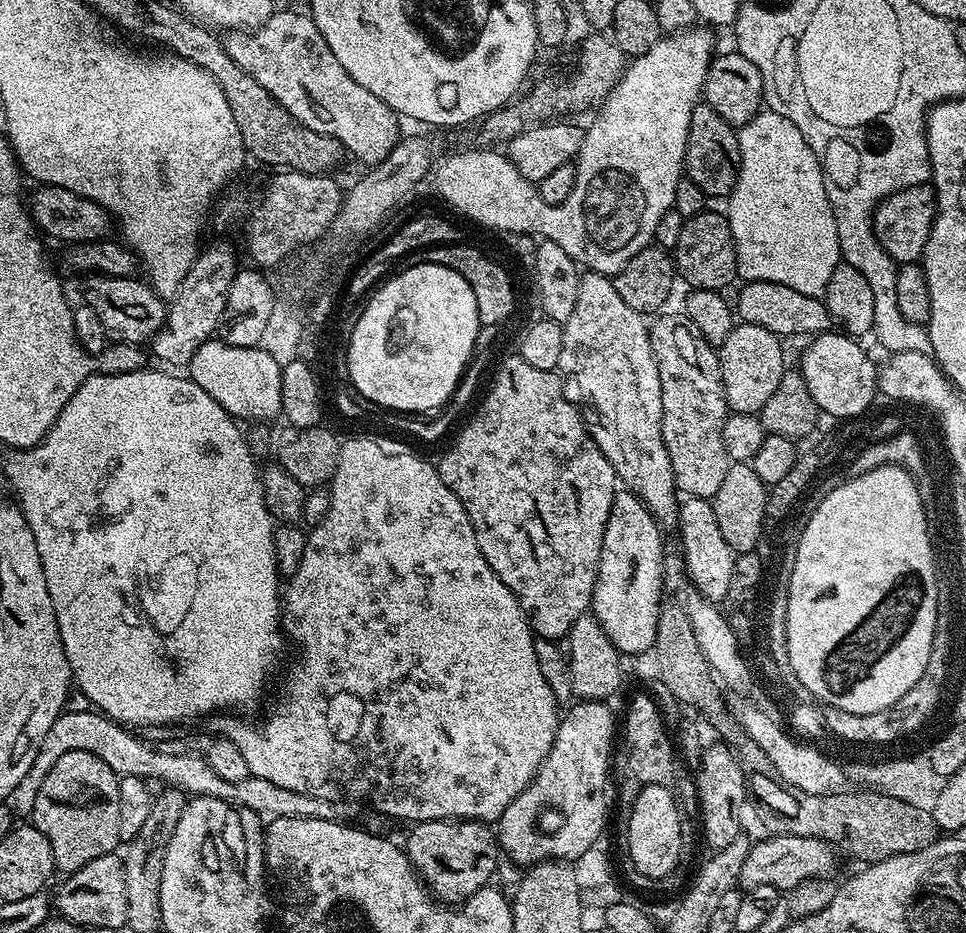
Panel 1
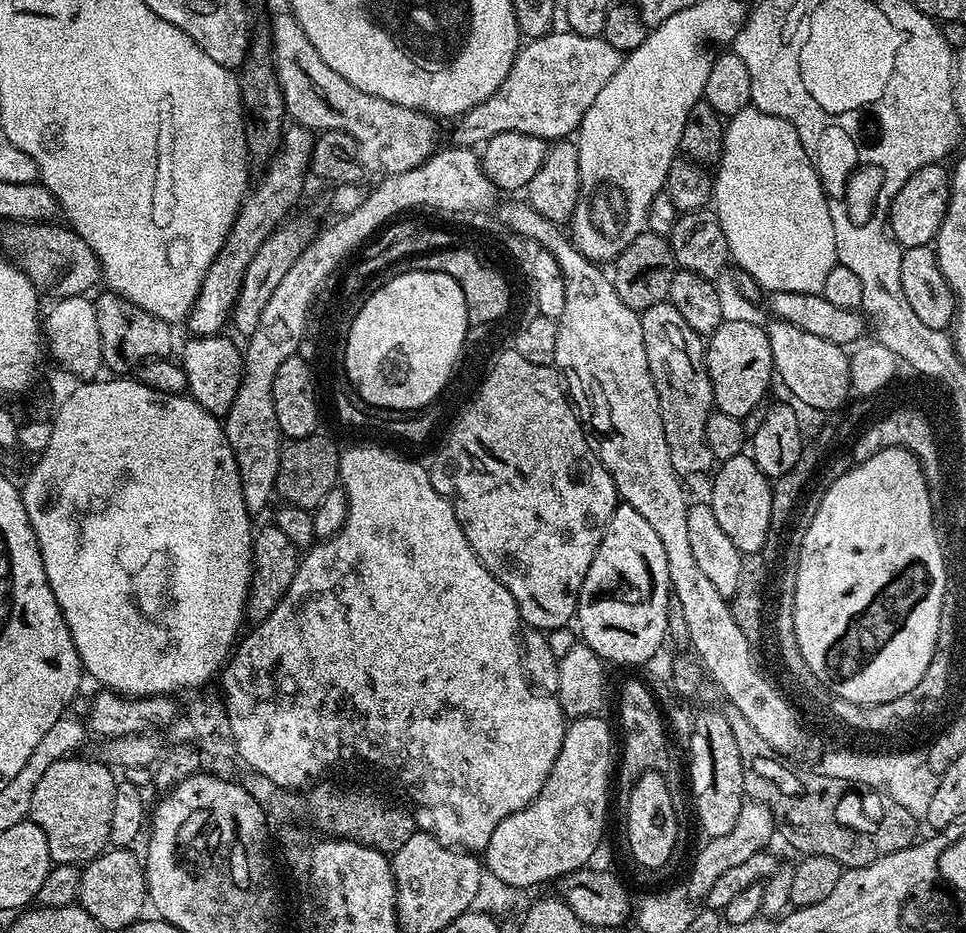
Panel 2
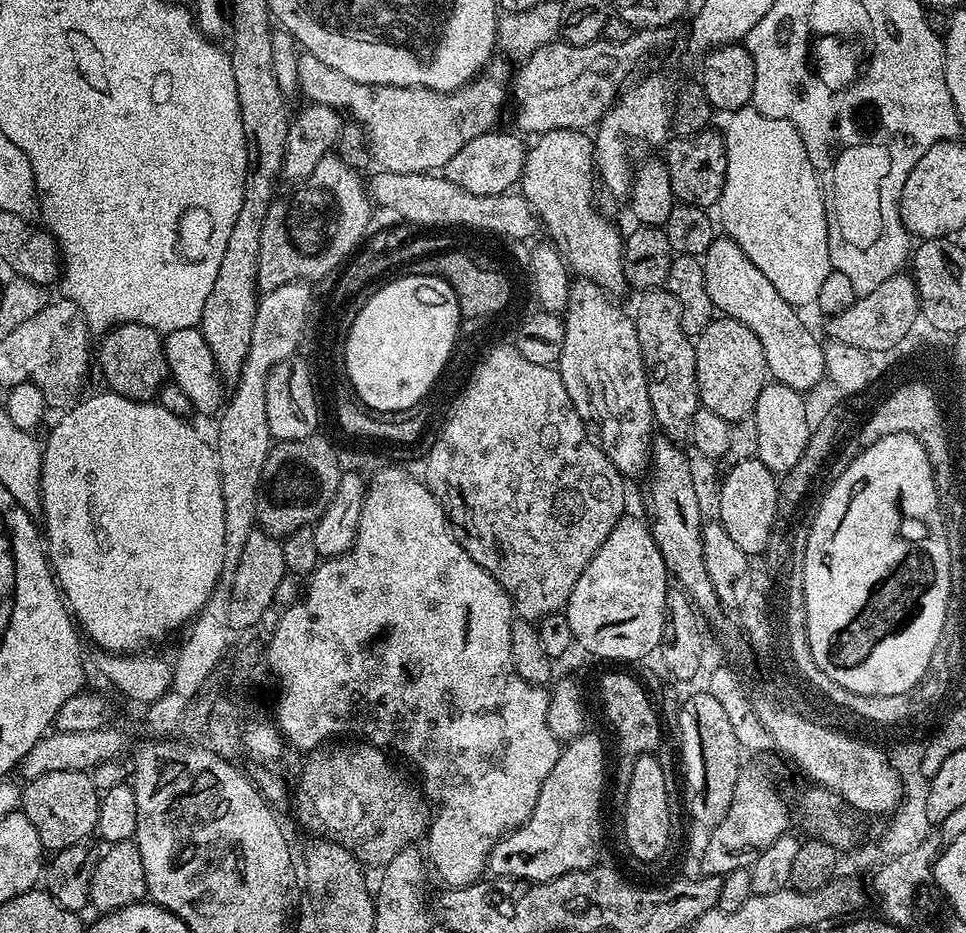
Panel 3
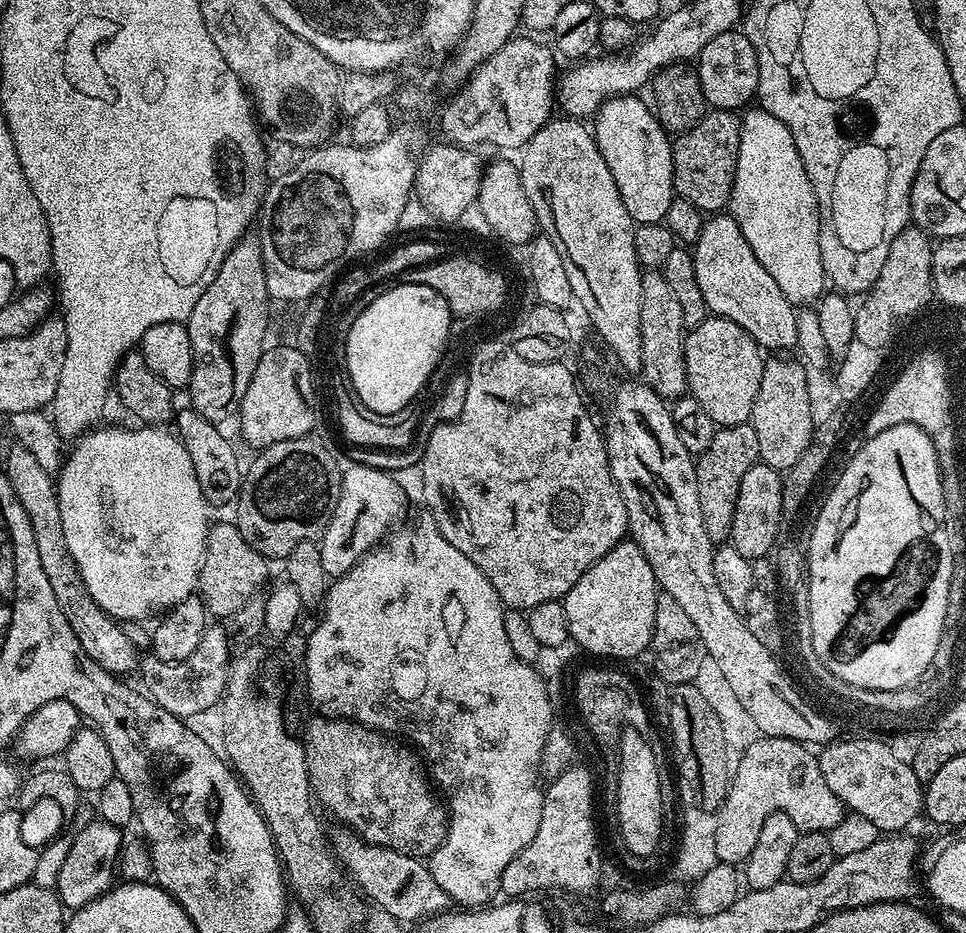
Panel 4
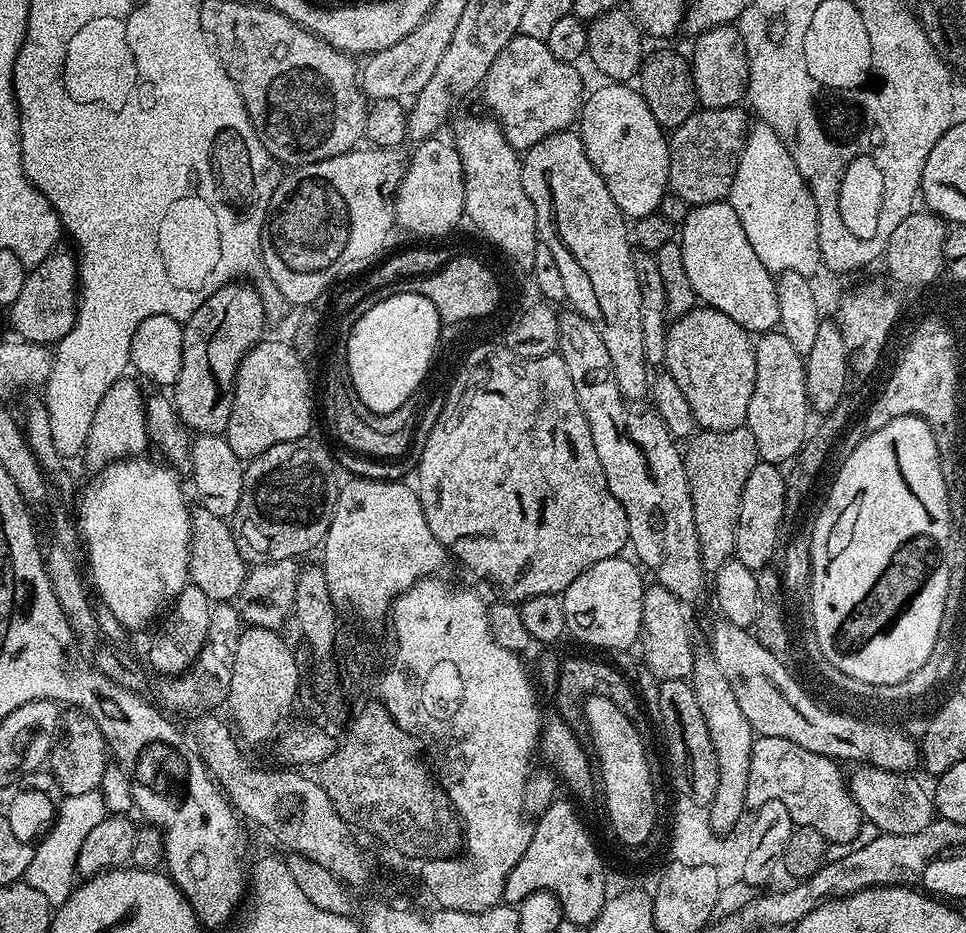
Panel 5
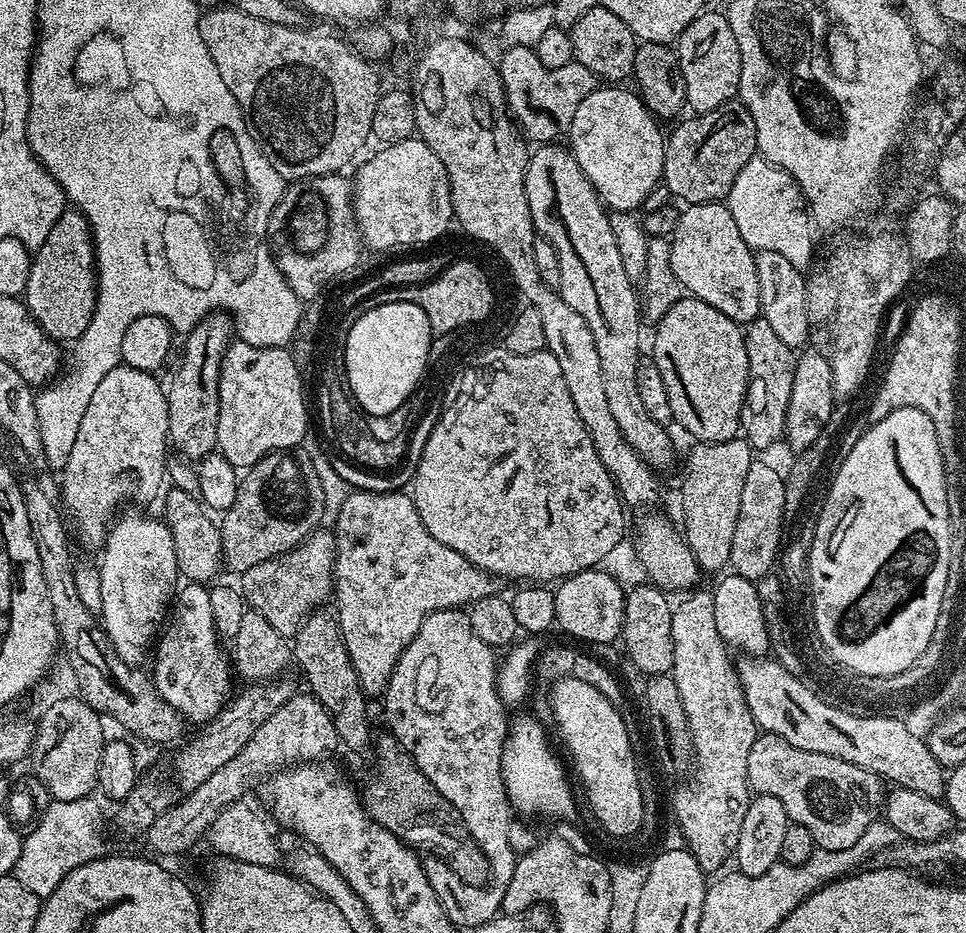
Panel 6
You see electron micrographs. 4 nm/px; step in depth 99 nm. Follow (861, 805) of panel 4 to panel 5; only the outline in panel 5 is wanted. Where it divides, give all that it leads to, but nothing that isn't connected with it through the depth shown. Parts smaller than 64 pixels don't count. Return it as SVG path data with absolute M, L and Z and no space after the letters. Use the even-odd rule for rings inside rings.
M865 763L857 768L860 769L850 776L850 791L867 823L878 826L884 834L918 834L918 830L930 826L934 819L934 800L919 779L905 781L900 776L887 774L884 768Z

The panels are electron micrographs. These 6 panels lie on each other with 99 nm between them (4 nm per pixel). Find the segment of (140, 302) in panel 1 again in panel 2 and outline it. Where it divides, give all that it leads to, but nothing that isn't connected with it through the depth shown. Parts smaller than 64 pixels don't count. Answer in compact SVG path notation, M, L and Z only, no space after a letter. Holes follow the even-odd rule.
M111 290L95 299L99 338L102 339L104 365L114 374L126 374L148 359L169 357L174 346L173 327Z

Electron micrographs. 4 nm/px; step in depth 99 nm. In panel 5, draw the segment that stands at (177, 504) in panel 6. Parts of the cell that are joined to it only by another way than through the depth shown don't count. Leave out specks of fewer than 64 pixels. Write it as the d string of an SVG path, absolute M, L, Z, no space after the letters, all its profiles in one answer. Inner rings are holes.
M196 506L190 512L192 518L192 542L188 545L188 579L210 602L235 601L237 594L242 590L242 582L248 576L249 565L238 554L238 546L234 542L229 521L218 514L210 514L210 510Z

